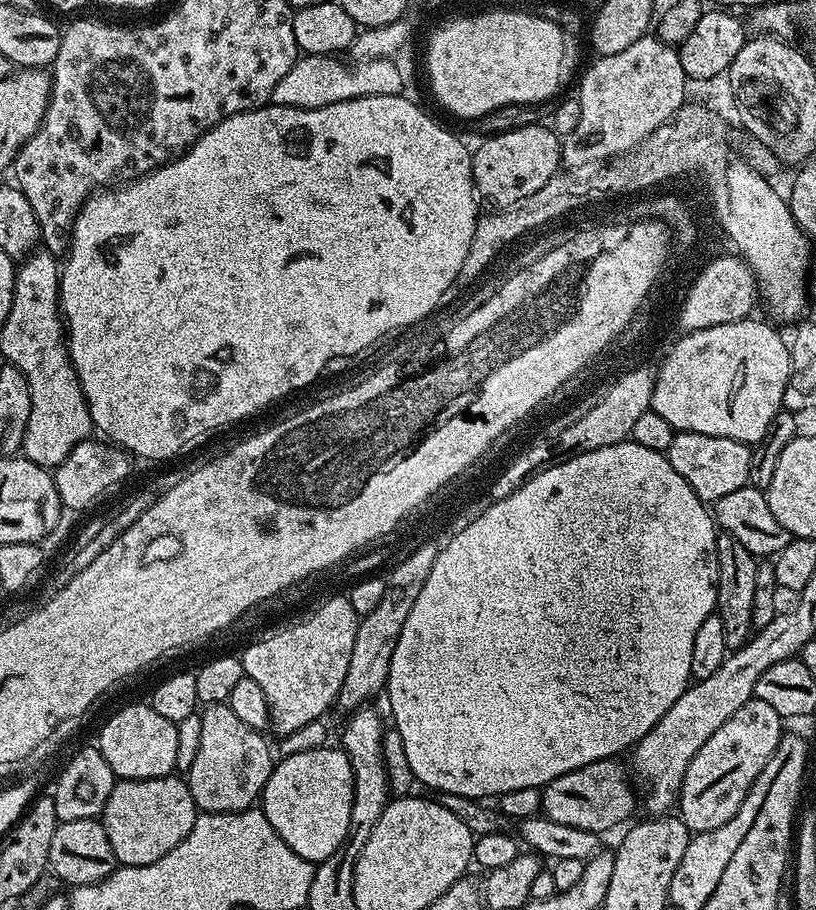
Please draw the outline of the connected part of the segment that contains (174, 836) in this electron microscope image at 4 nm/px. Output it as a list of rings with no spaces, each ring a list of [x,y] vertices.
[[[173,774],[153,780],[117,779],[110,798],[106,798],[102,823],[117,865],[129,868],[158,862],[158,858],[170,854],[170,850],[190,834],[197,815],[187,779]]]

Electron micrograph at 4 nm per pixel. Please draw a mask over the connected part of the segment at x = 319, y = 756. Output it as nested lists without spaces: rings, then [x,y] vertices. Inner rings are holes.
[[[339,747],[336,748],[304,748],[301,752],[292,752],[284,761],[277,763],[272,769],[262,793],[262,810],[274,826],[278,838],[298,854],[298,858],[306,858],[319,862],[330,858],[348,833],[350,826],[350,806],[354,802],[354,774],[350,766],[350,758]]]

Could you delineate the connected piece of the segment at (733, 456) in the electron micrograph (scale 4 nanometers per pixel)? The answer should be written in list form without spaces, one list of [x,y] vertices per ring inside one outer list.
[[[676,432],[667,453],[670,466],[686,478],[690,490],[705,502],[715,502],[718,498],[739,488],[749,487],[751,447],[734,438],[718,438],[714,434],[697,432]]]

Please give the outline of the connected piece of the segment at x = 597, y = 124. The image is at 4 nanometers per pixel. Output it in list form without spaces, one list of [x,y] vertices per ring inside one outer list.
[[[655,35],[638,38],[634,46],[593,61],[580,80],[582,118],[578,118],[575,133],[562,140],[563,163],[576,168],[595,160],[611,162],[628,154],[686,103],[686,77],[679,51]]]

